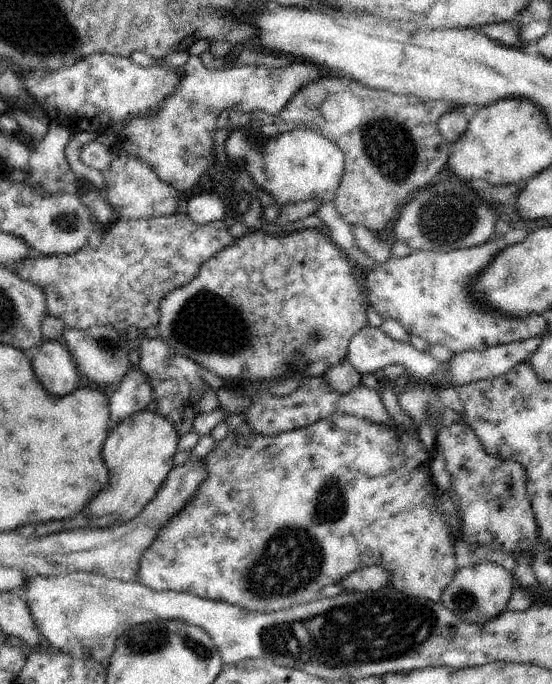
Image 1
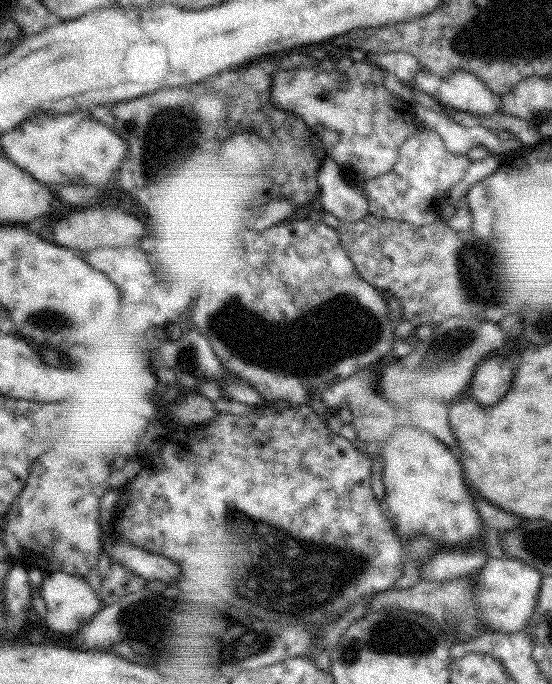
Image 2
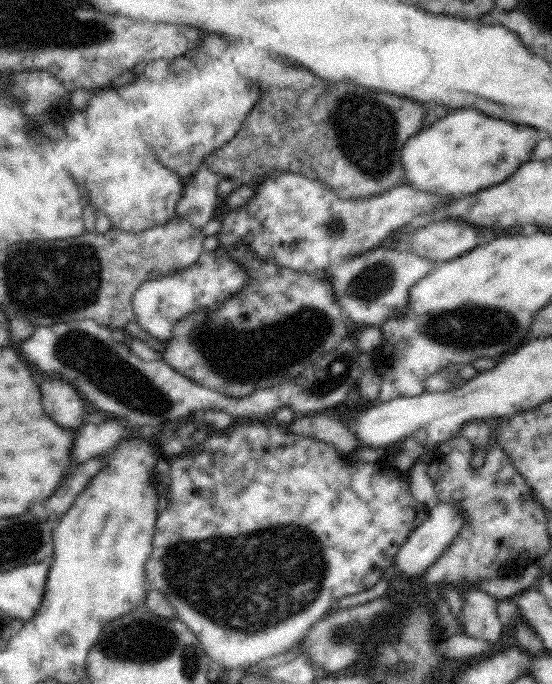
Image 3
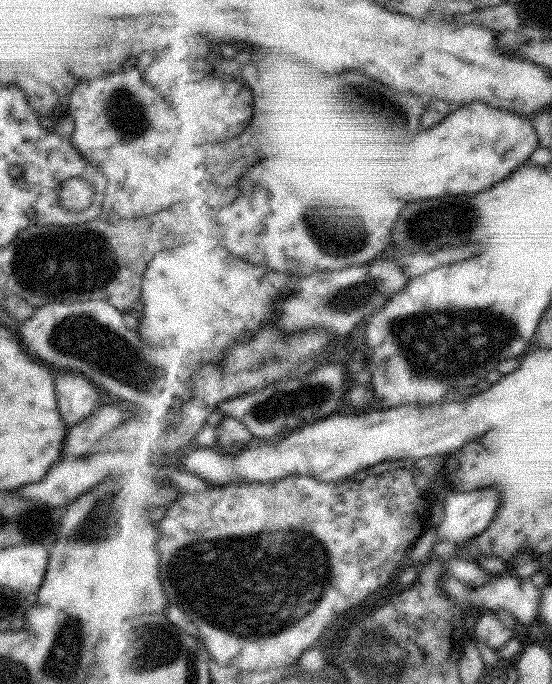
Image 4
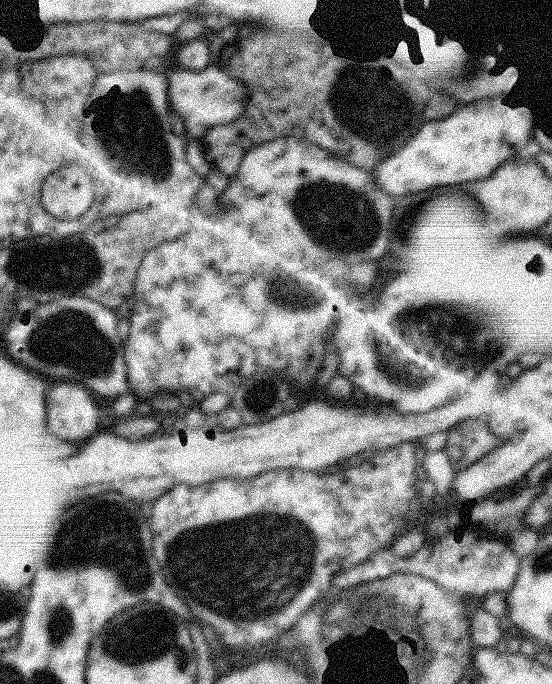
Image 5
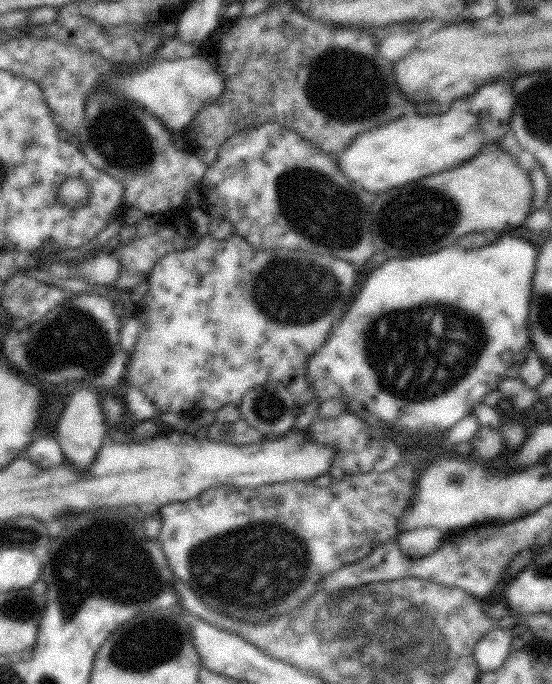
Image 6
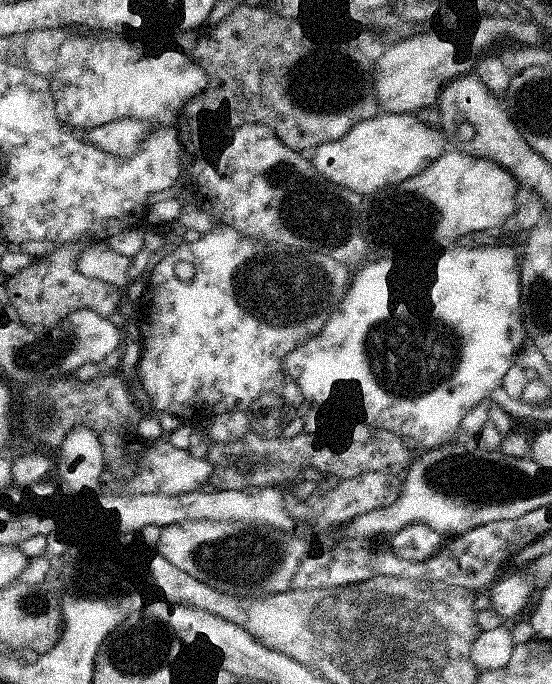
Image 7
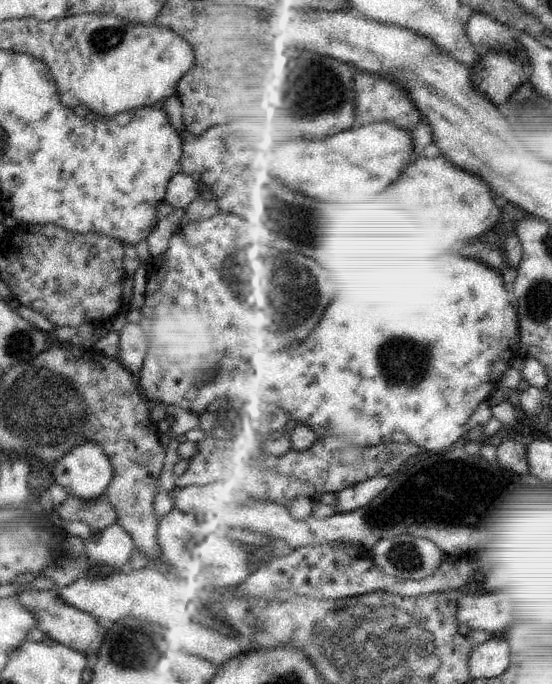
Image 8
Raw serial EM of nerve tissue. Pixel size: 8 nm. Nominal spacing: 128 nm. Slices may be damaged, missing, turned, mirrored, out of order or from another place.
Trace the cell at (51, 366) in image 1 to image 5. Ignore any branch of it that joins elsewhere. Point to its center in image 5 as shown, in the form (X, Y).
(71, 414)

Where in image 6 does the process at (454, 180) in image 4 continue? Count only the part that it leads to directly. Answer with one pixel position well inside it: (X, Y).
(380, 160)

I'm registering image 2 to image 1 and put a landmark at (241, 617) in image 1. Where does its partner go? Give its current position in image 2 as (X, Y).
(310, 617)

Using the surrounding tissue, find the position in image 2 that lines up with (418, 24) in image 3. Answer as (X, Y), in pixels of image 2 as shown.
(125, 19)

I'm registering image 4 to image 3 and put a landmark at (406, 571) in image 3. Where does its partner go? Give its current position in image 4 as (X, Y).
(412, 576)

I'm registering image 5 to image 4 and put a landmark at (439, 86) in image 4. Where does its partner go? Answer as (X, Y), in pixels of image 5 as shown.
(448, 81)

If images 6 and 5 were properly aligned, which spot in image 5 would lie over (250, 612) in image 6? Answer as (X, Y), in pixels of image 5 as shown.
(242, 607)

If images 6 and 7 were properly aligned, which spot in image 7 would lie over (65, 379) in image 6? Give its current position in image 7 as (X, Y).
(65, 379)

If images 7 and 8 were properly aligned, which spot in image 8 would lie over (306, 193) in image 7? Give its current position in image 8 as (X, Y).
(303, 203)

